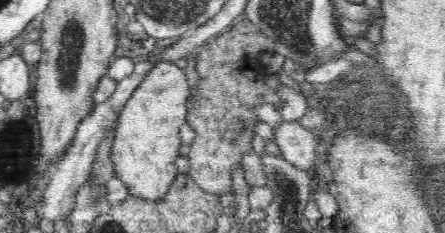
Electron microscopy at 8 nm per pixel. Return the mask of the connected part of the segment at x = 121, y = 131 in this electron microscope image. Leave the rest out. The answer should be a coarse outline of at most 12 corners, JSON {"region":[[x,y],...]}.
{"region":[[159,62],[116,120],[111,160],[129,196],[179,176],[185,69]]}

